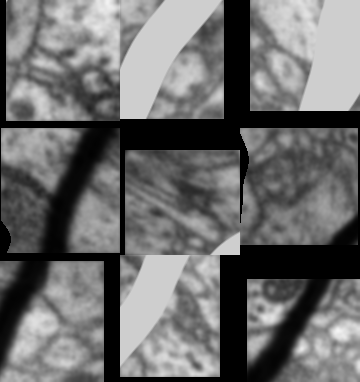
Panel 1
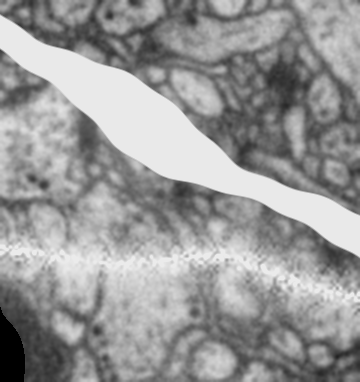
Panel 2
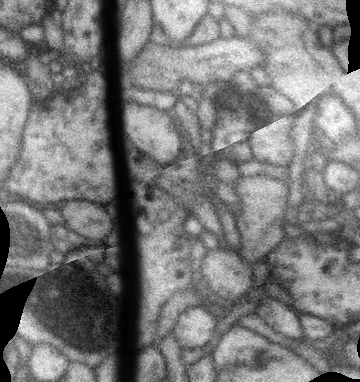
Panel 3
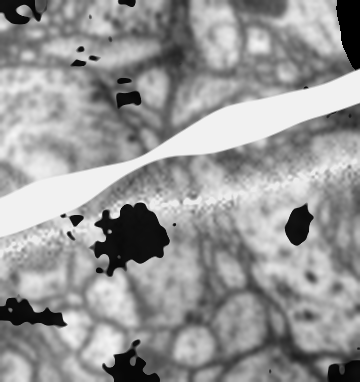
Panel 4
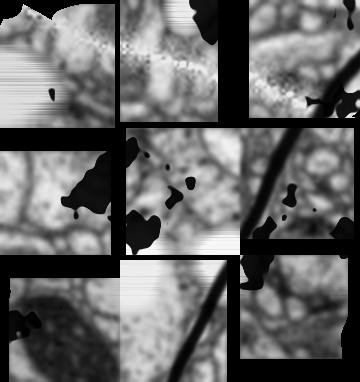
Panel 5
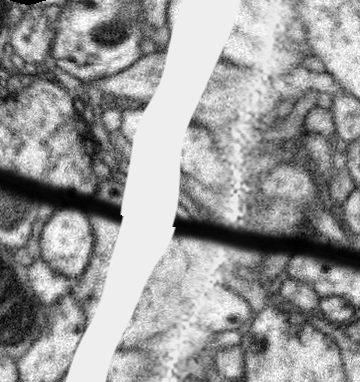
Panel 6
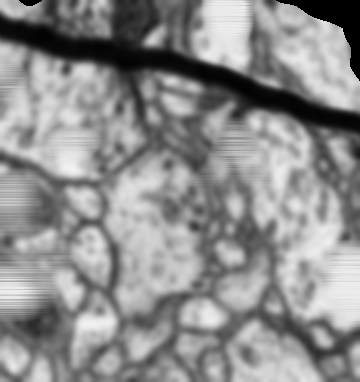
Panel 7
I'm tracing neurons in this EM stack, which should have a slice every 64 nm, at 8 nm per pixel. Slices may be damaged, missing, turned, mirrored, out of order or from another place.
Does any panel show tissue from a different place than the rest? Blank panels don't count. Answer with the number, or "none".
none

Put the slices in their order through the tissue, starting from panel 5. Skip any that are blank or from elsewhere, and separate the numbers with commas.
5, 3, 2, 6, 1, 7, 4

